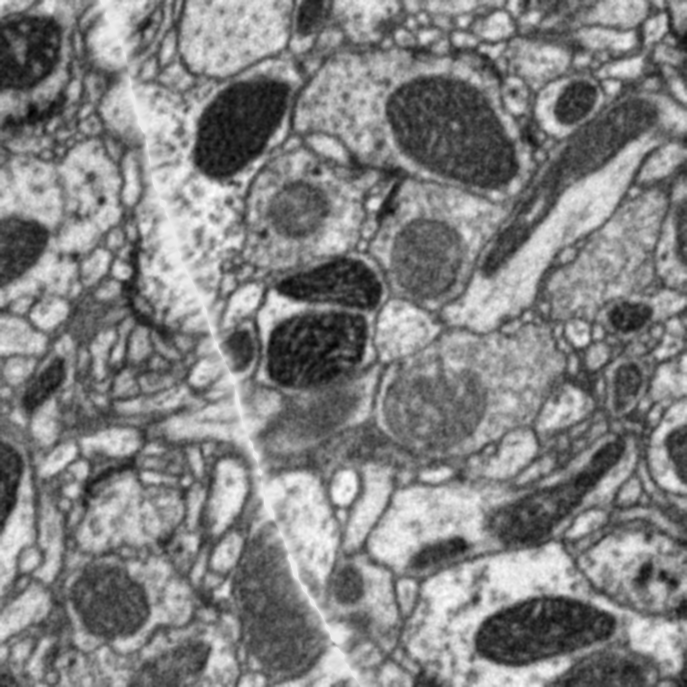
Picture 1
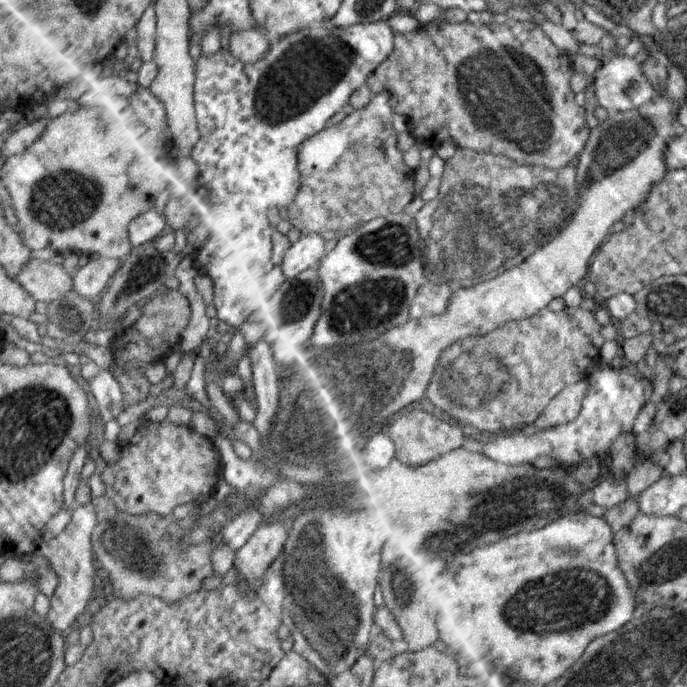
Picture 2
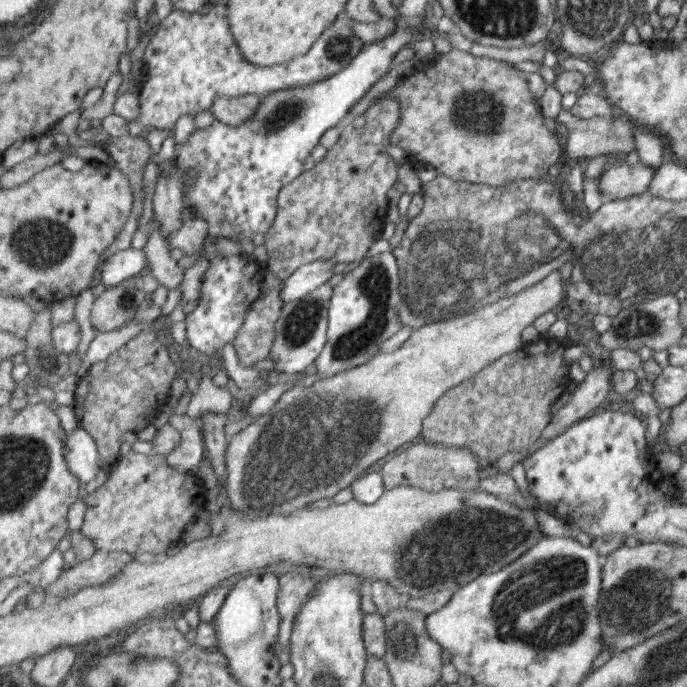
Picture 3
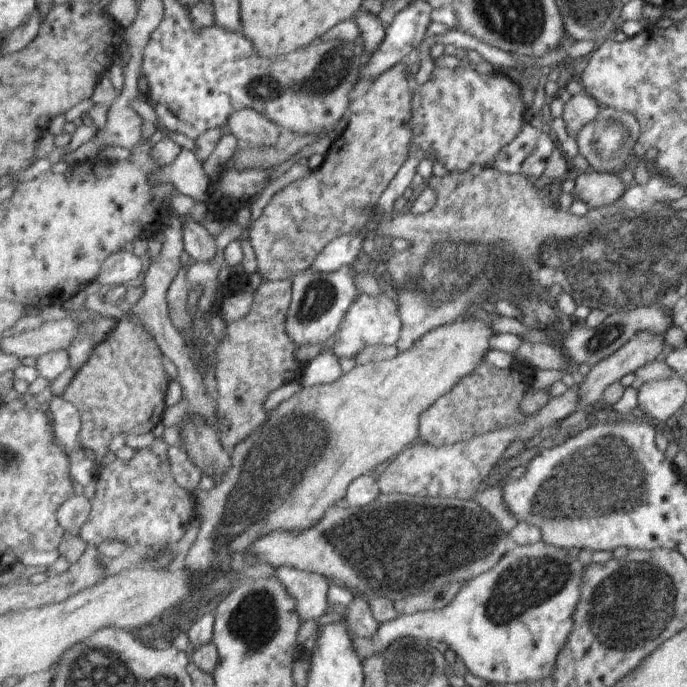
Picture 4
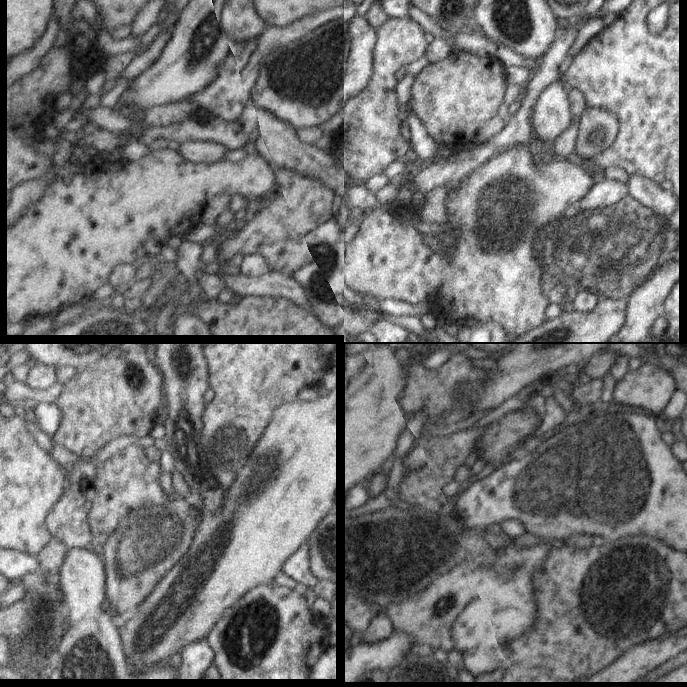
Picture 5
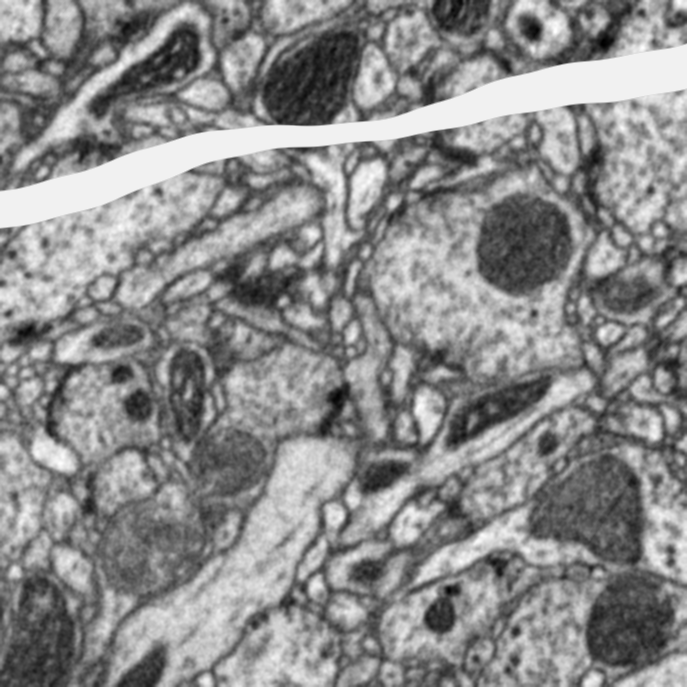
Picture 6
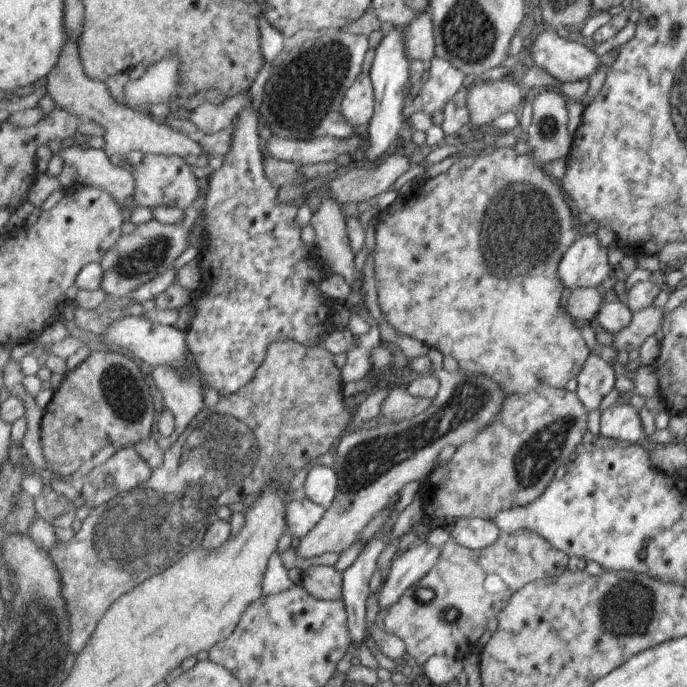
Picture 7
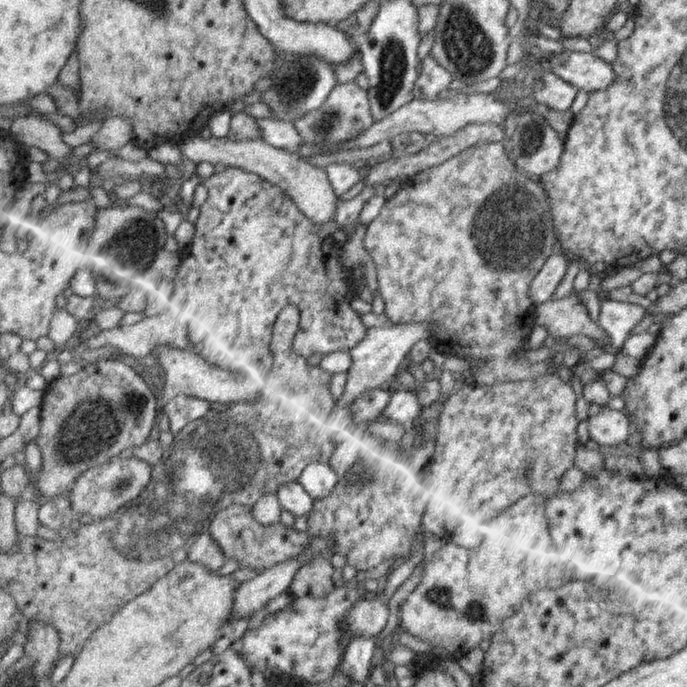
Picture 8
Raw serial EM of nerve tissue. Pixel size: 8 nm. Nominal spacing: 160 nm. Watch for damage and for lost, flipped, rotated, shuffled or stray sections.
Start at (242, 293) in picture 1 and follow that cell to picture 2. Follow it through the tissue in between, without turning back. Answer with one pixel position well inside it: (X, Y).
(309, 251)

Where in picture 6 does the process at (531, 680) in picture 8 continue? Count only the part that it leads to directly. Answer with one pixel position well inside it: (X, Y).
(561, 629)

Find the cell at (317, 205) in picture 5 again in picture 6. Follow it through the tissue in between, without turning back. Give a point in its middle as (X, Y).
(185, 288)

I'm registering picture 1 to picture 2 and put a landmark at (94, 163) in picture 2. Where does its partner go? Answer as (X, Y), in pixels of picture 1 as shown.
(33, 212)

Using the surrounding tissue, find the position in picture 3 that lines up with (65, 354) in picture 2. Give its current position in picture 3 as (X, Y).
(49, 396)

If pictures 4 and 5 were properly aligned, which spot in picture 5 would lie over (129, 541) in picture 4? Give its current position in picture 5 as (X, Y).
(126, 544)

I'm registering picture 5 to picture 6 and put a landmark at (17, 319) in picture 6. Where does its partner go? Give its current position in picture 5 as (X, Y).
(26, 314)

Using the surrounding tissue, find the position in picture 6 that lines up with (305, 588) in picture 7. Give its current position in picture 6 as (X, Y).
(309, 607)

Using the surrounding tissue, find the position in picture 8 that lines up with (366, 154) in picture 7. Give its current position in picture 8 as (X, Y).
(362, 151)

